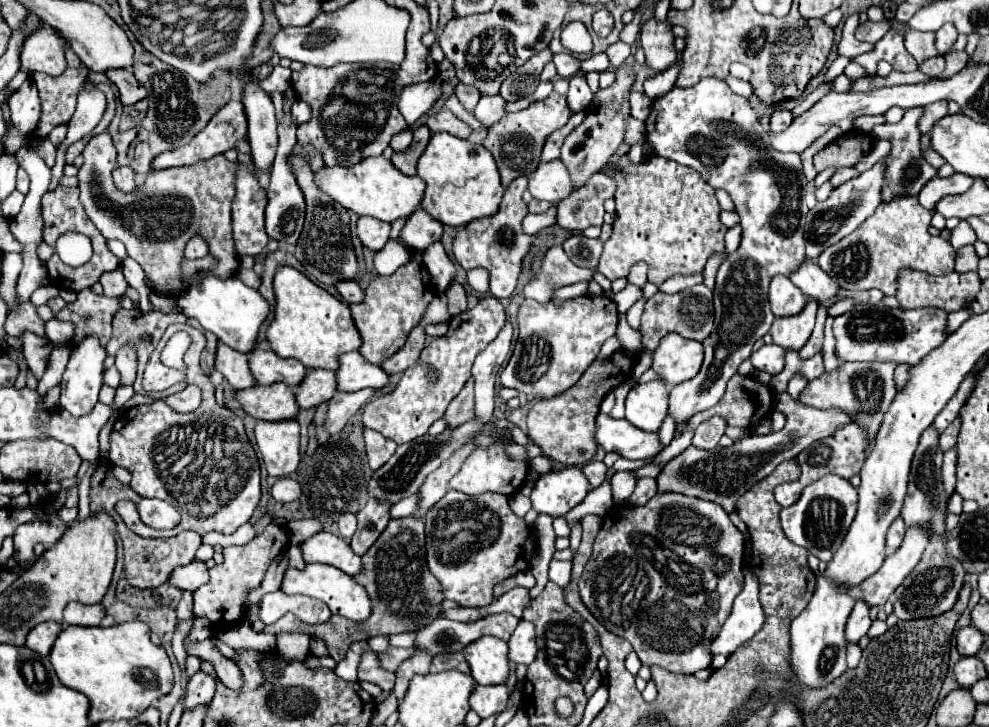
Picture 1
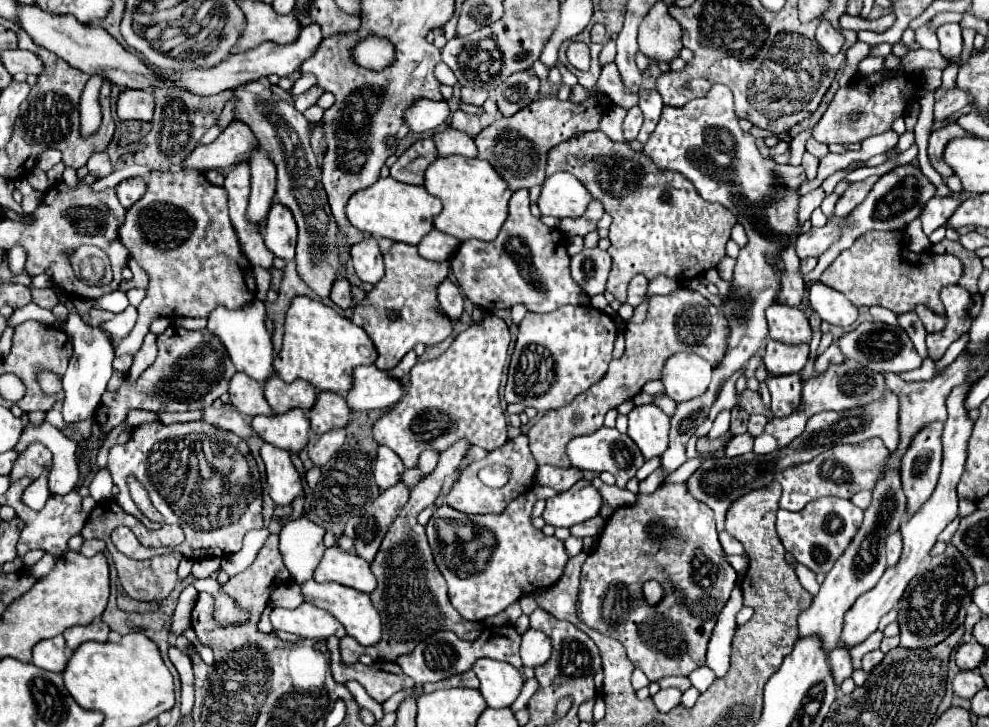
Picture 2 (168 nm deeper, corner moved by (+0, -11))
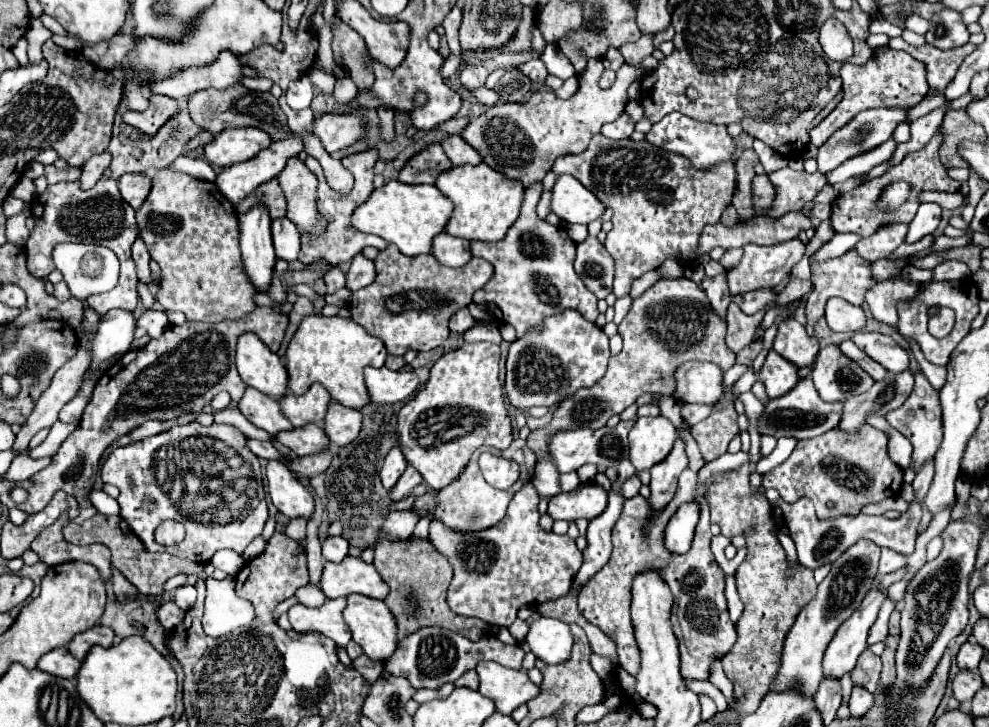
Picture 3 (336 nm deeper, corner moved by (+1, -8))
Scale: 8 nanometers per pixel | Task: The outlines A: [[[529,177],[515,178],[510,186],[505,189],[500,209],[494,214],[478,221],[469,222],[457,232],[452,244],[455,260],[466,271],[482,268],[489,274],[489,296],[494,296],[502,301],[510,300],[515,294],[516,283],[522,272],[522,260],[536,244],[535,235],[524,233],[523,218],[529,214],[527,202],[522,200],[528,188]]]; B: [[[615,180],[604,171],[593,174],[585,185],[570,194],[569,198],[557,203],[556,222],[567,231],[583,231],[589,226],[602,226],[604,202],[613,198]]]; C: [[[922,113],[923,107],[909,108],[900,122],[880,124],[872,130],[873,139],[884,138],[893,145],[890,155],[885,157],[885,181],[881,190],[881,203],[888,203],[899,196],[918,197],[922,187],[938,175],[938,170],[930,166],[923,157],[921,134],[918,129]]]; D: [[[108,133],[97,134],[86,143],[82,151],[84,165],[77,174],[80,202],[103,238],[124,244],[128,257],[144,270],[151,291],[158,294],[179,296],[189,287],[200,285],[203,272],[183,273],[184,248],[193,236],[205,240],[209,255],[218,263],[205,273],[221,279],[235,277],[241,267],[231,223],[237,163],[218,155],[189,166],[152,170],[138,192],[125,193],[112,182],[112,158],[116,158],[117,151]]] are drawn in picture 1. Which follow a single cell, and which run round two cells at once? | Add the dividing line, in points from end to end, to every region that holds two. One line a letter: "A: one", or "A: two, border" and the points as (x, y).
A: one
B: one
C: one
D: one

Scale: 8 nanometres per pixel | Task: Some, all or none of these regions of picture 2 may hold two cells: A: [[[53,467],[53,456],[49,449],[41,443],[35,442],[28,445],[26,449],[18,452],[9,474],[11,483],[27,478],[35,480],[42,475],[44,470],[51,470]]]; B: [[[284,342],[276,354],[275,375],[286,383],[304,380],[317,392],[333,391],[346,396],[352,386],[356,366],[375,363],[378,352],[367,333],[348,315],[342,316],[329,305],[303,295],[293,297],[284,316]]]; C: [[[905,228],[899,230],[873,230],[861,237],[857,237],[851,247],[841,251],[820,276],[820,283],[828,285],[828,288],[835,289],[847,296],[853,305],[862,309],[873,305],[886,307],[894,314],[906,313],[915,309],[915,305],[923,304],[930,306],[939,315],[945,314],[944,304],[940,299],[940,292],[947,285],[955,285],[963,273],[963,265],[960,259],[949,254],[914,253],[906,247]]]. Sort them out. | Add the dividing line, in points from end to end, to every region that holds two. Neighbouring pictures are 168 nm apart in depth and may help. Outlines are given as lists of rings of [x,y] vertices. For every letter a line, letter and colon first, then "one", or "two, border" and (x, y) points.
A: one
B: one
C: one

